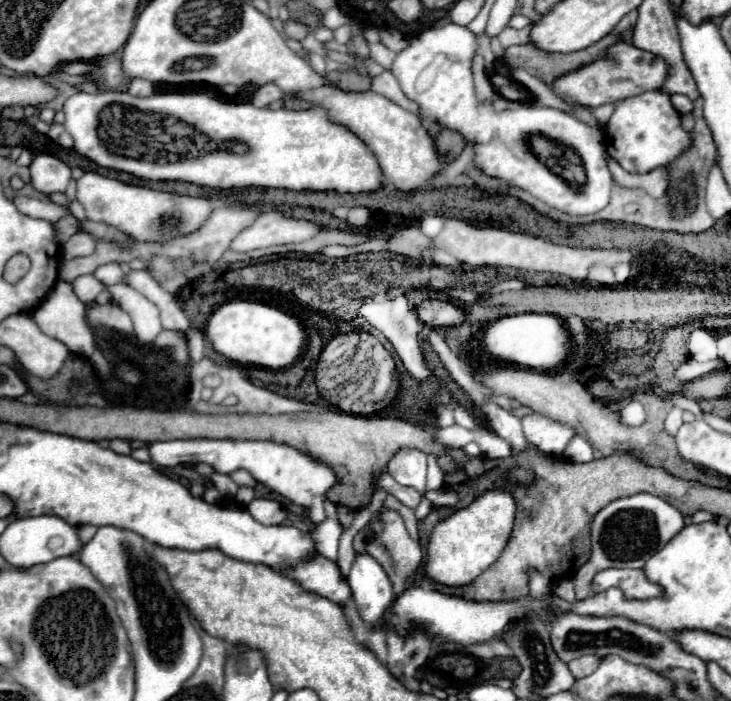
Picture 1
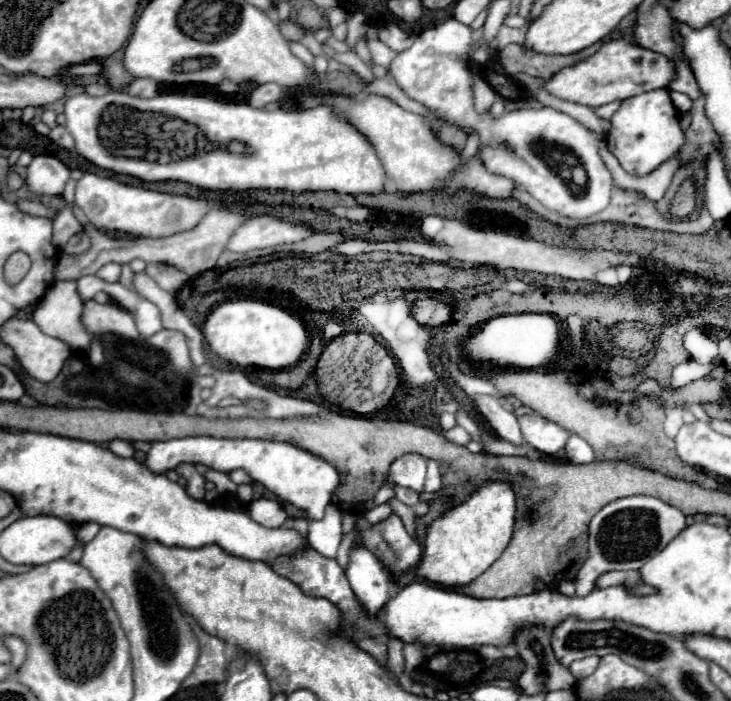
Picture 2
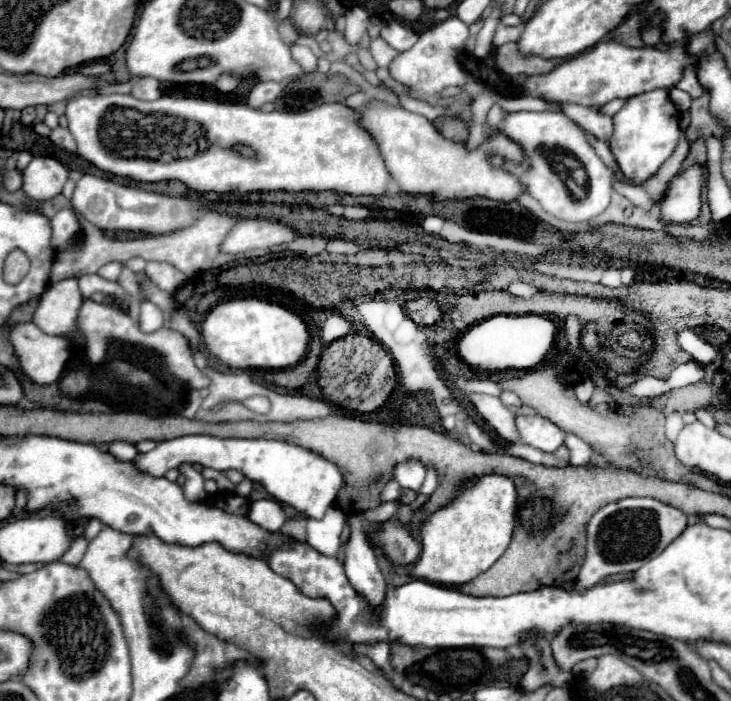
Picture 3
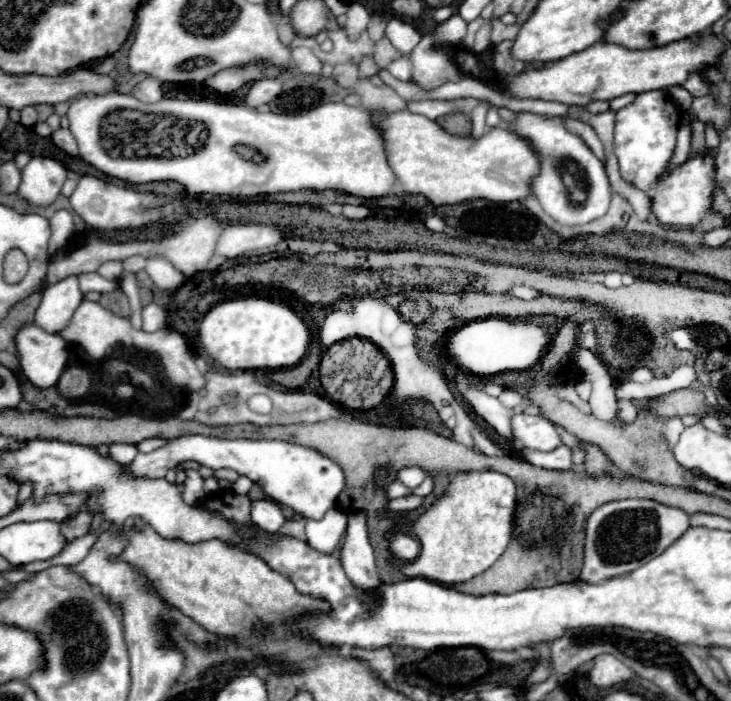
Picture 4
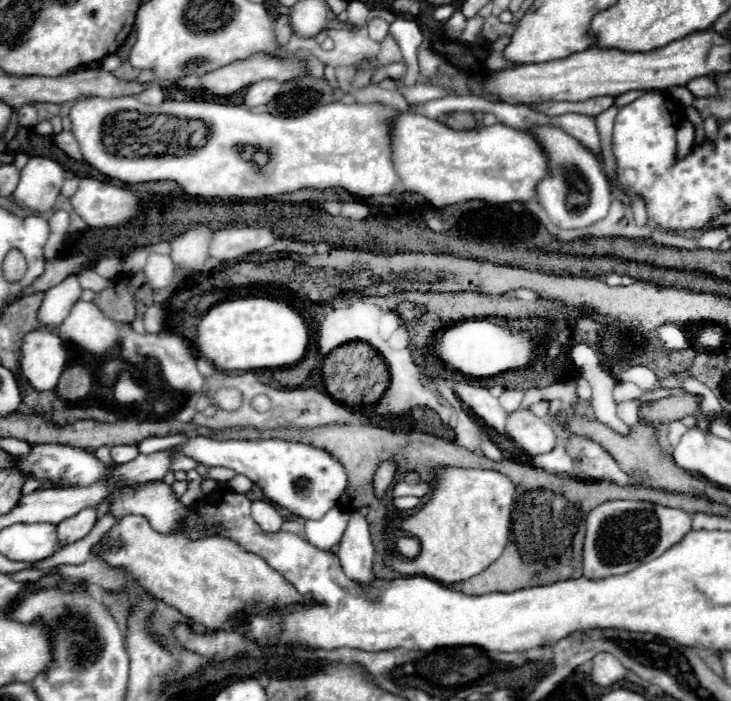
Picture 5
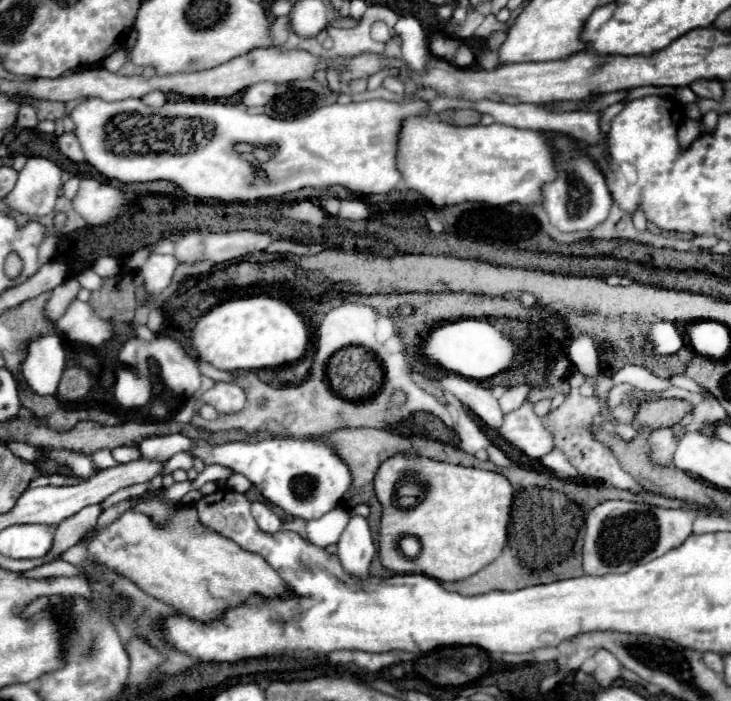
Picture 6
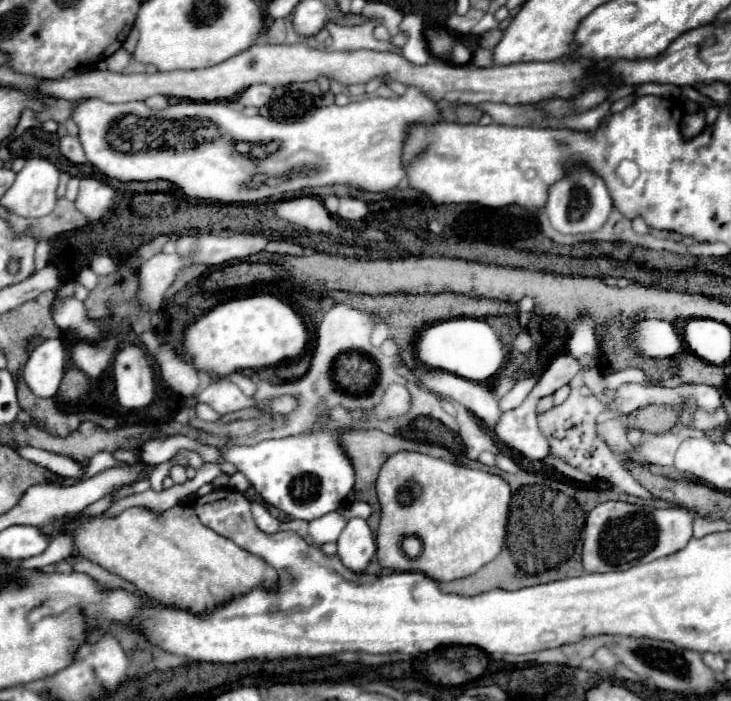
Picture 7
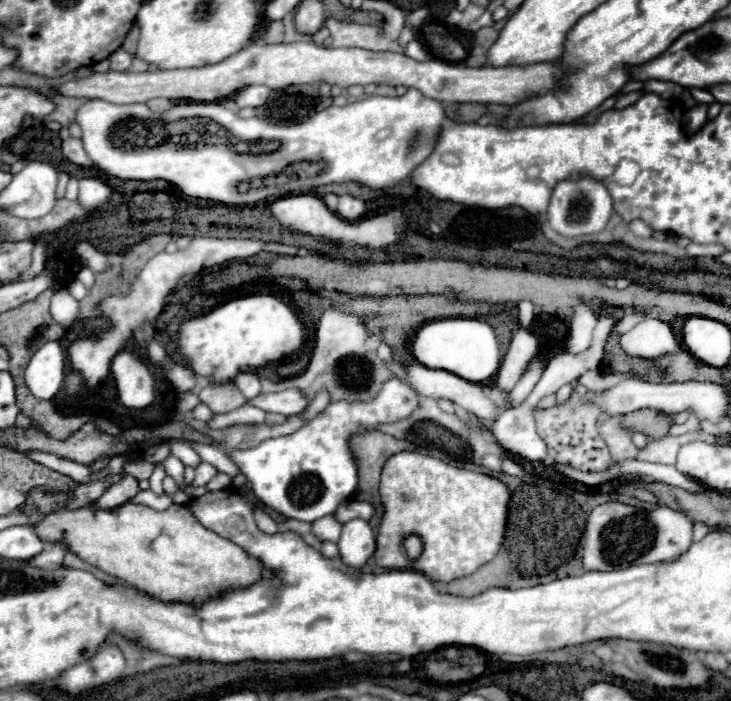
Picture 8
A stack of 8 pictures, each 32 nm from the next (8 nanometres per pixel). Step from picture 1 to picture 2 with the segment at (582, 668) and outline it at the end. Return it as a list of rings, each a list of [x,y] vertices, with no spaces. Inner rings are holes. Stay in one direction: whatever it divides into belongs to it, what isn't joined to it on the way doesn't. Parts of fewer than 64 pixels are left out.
[[[586,656],[586,658],[582,658],[582,660],[572,662],[568,668],[570,668],[572,676],[580,680],[580,678],[584,678],[584,676],[590,676],[590,674],[598,668],[598,662],[600,662],[598,656]]]

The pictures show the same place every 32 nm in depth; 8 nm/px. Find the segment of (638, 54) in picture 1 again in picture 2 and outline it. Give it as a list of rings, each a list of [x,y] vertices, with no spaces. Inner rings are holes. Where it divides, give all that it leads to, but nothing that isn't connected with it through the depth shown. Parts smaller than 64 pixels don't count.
[[[618,38],[604,44],[604,48],[600,48],[600,52],[596,52],[588,60],[582,60],[580,64],[560,70],[556,76],[544,82],[544,86],[548,92],[552,92],[562,100],[598,108],[614,100],[626,100],[630,96],[636,96],[648,90],[666,88],[668,80],[672,80],[672,64],[668,64],[664,56],[656,56],[656,52],[636,48],[636,44],[626,42],[624,38]]]

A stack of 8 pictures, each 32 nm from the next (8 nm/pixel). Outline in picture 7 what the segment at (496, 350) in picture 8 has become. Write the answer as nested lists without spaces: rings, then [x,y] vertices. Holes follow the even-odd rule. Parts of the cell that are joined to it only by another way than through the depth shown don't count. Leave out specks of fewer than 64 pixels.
[[[476,318],[444,320],[444,324],[432,324],[432,328],[428,328],[428,332],[424,332],[424,336],[420,336],[416,342],[416,352],[426,366],[442,368],[474,382],[484,382],[496,376],[510,358],[510,350],[498,338],[494,328],[486,320]]]

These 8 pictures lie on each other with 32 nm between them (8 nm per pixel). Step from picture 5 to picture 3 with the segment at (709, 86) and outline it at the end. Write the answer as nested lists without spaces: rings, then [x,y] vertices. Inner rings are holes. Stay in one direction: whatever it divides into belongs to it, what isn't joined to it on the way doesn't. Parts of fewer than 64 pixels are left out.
[[[686,66],[686,70],[682,72],[680,82],[676,82],[674,88],[688,92],[692,98],[698,98],[698,96],[704,94],[704,88],[700,88],[700,84],[698,84],[698,80],[696,80],[696,72],[694,72],[694,68],[690,68],[690,66]]]

